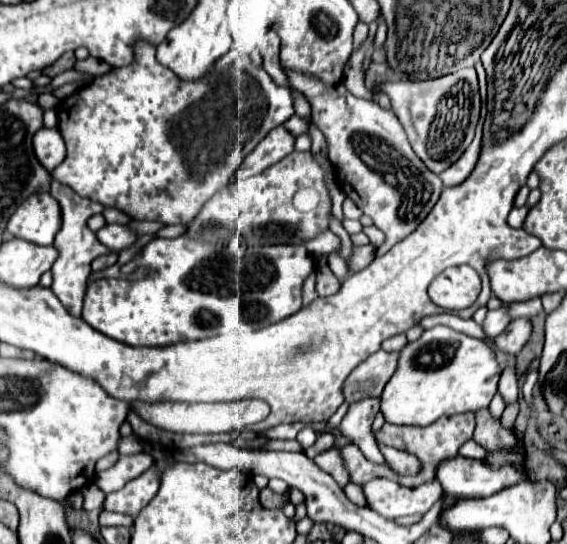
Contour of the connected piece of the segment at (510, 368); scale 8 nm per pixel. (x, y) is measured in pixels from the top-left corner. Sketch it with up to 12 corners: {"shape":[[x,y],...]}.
{"shape":[[506,363],[498,391],[506,403],[518,399],[516,365]]}

